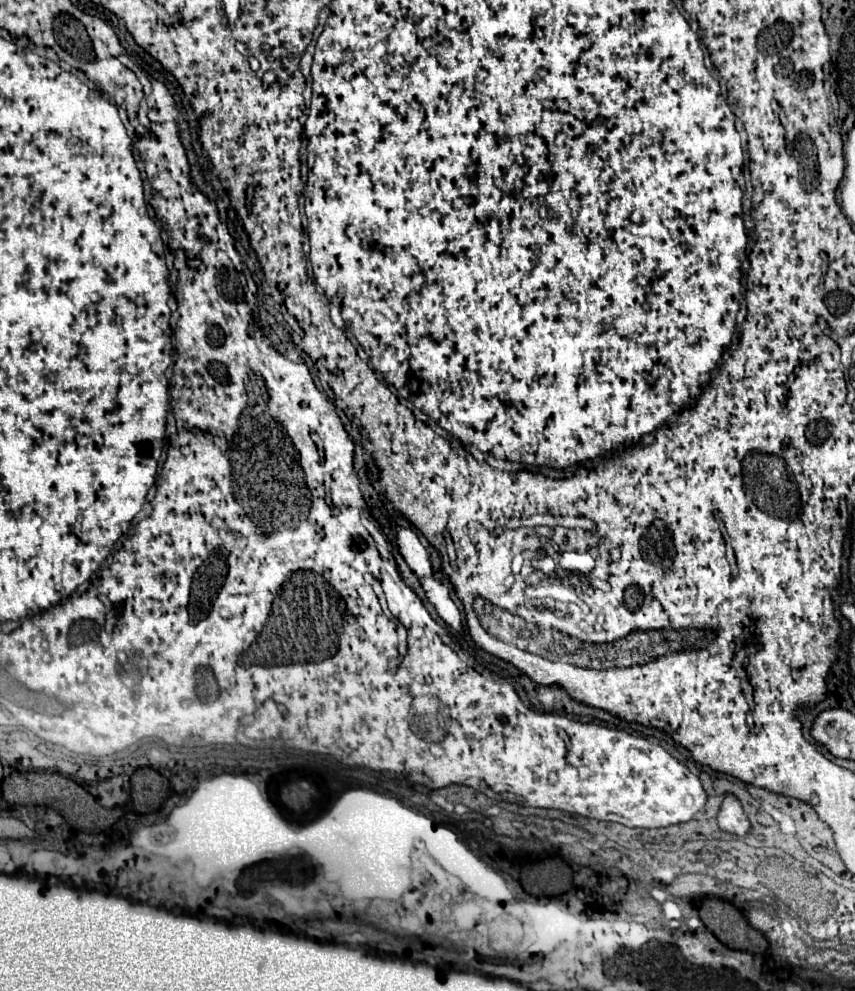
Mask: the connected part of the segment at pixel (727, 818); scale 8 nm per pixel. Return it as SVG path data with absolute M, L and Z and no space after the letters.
M726 795L724 799L724 809L722 809L722 831L744 837L750 829L750 821L746 819L742 805L736 797Z

